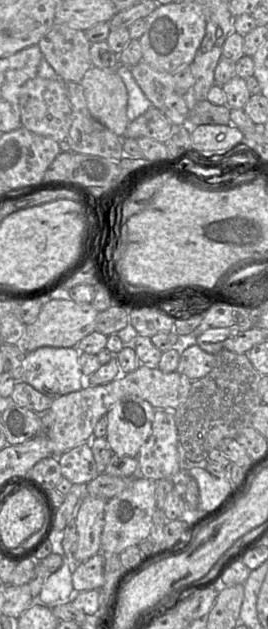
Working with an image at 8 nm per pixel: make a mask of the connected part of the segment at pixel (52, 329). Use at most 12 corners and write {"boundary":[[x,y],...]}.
{"boundary":[[91,303],[43,304],[21,346],[76,347],[95,330]]}

